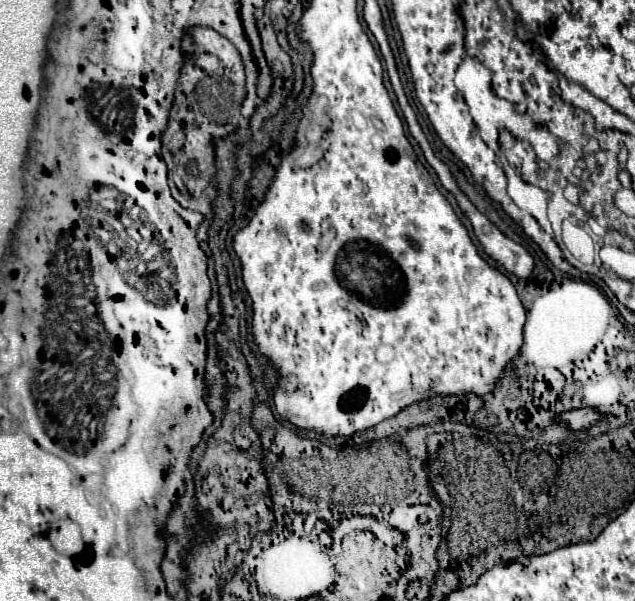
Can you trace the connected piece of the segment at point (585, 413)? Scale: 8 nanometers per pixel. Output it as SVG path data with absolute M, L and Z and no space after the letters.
M578 408L578 410L570 410L570 412L562 412L558 416L558 422L566 422L568 428L576 432L582 428L590 428L592 424L596 424L602 418L604 418L604 414L594 408Z

